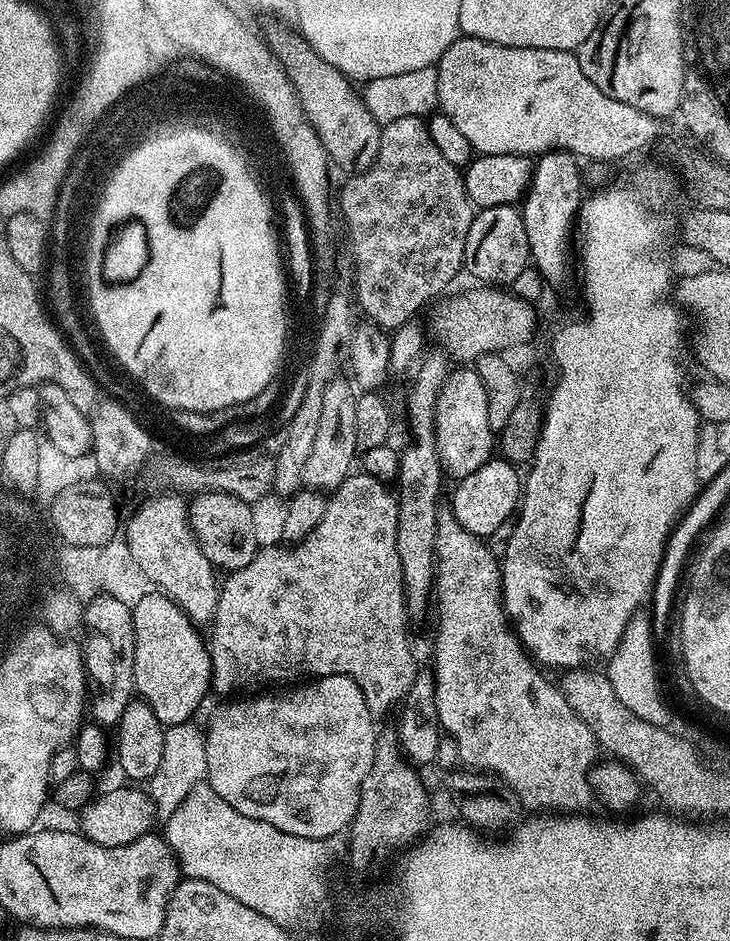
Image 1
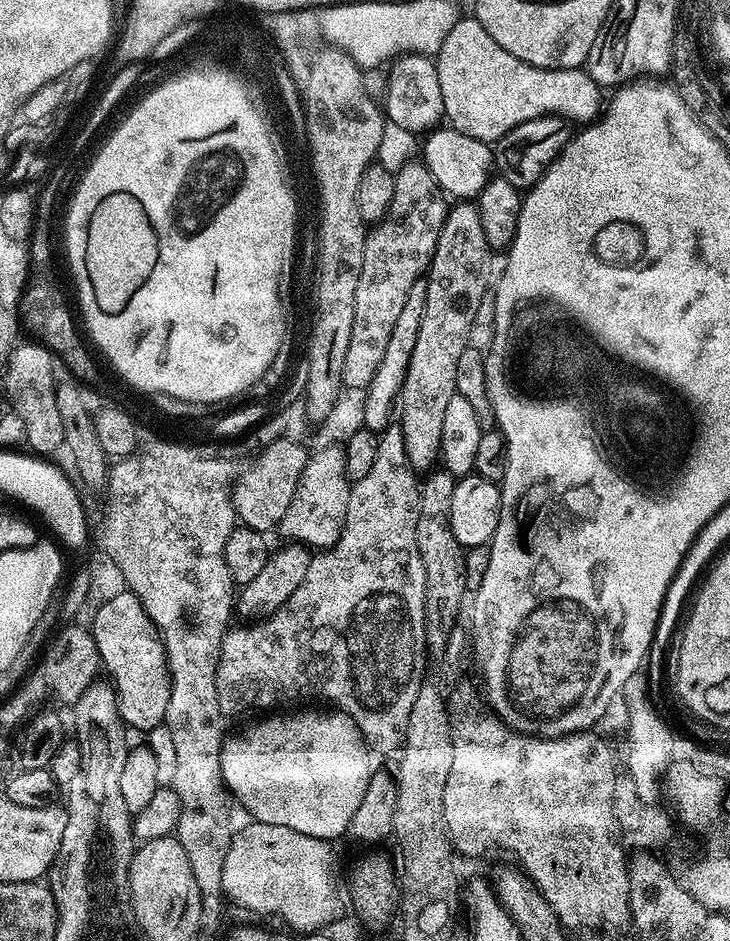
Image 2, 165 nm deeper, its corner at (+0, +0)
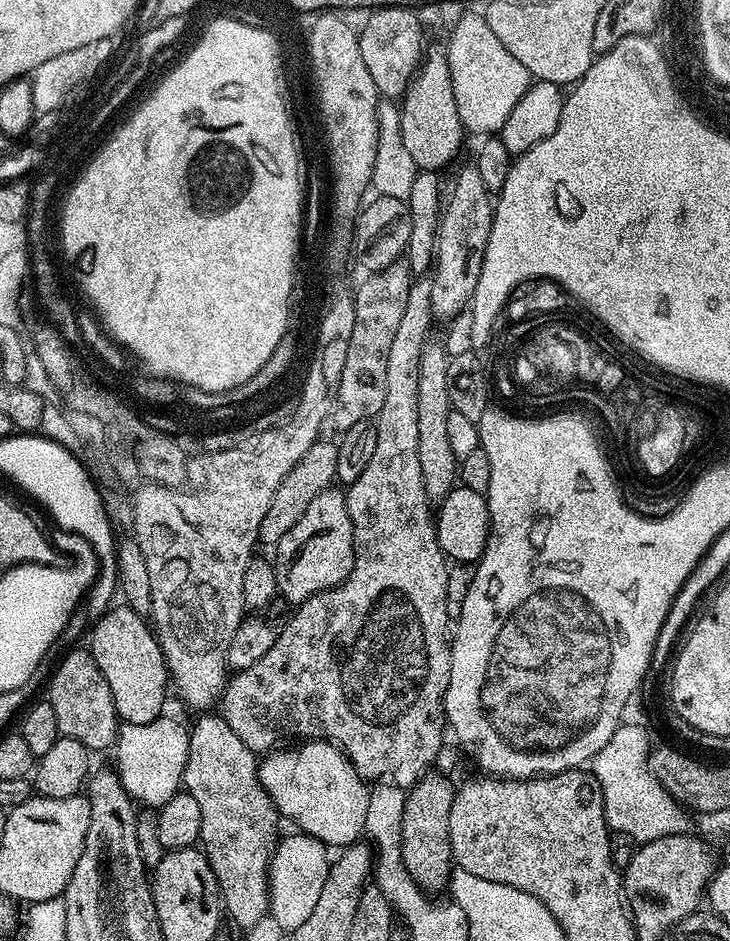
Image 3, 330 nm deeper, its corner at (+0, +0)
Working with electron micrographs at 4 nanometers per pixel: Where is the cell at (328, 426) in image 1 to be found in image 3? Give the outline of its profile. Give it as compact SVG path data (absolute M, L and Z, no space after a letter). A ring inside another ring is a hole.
M336 486L323 488L318 494L318 498L314 498L314 502L310 502L310 506L306 506L306 514L302 514L302 518L298 518L298 522L294 522L294 526L290 526L290 530L286 530L286 534L282 534L282 538L274 545L274 552L276 552L276 560L274 559L276 591L281 597L285 596L292 606L299 606L319 592L337 588L352 573L356 557L354 554L354 526L350 522L345 493Z

